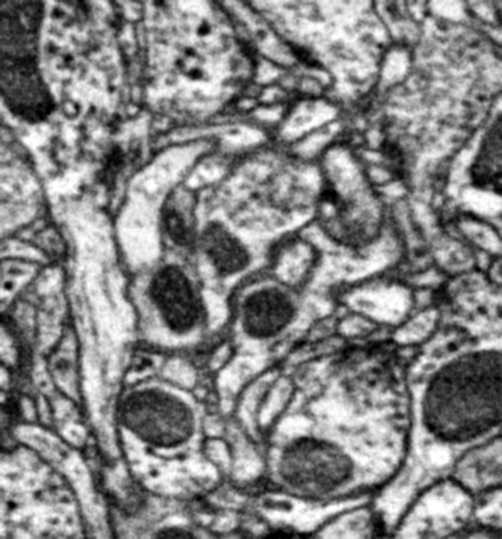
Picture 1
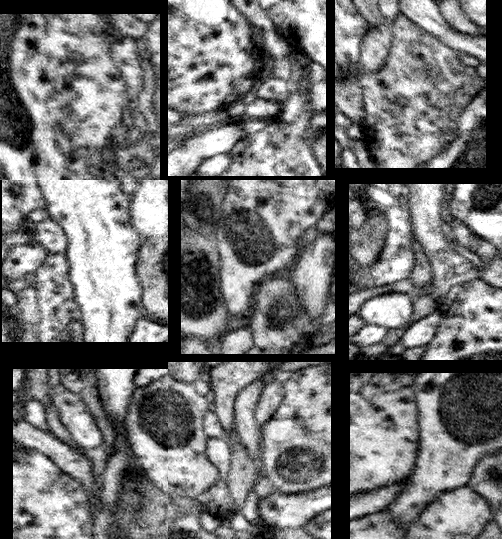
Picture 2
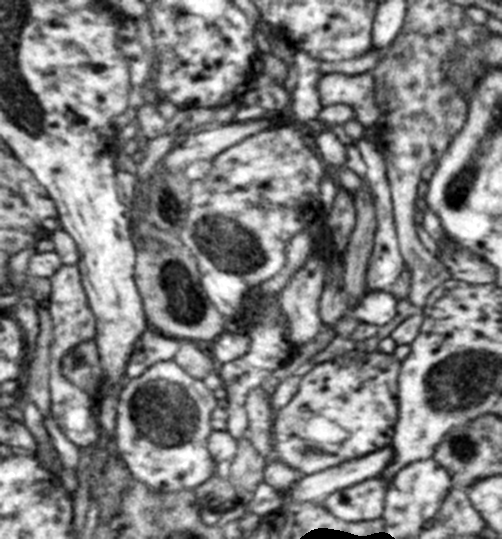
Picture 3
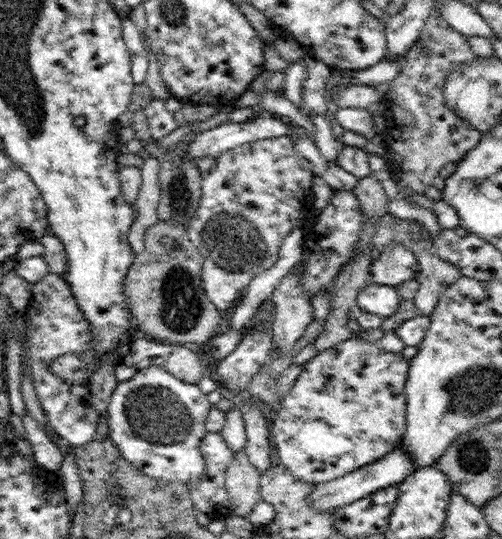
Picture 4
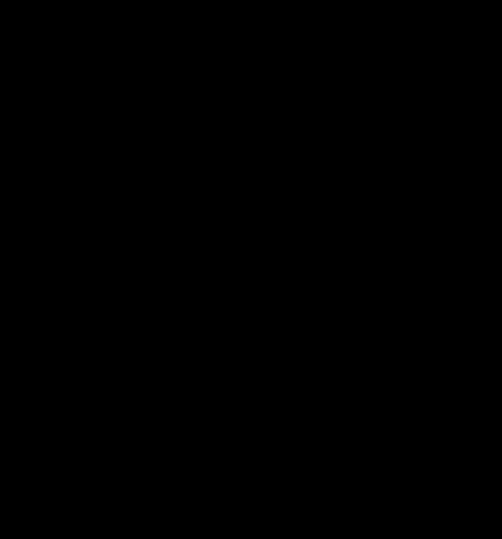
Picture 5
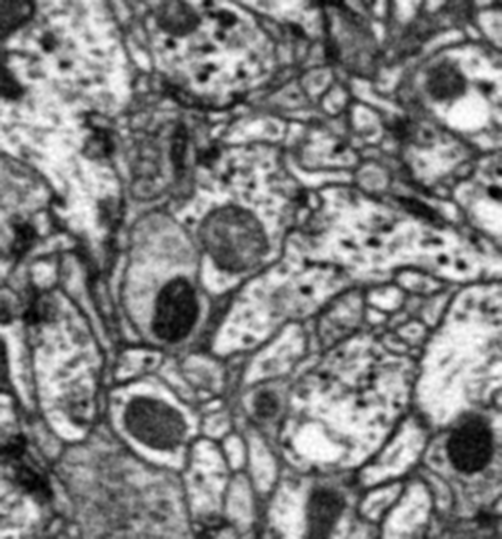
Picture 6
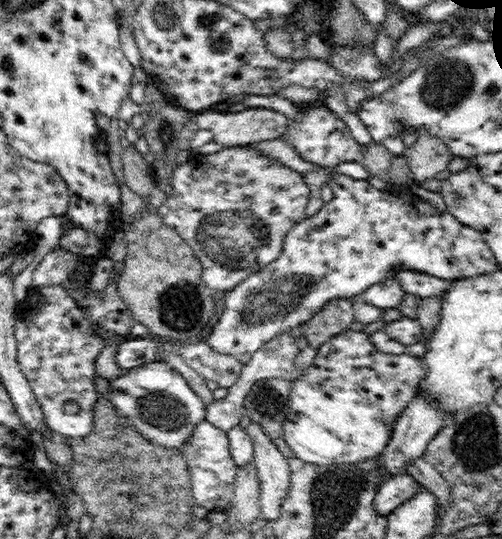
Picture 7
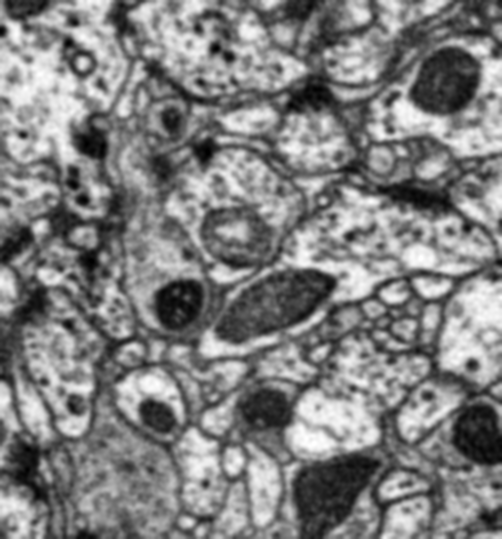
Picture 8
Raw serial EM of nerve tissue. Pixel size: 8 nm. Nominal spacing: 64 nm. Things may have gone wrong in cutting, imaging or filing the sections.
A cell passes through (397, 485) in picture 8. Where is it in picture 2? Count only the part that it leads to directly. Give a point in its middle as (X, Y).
(378, 535)

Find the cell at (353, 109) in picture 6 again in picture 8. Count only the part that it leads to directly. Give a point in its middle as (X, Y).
(467, 92)

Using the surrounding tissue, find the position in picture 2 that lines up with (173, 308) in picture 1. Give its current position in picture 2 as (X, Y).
(191, 290)

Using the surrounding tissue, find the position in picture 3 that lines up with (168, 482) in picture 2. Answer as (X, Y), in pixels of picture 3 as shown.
(168, 483)

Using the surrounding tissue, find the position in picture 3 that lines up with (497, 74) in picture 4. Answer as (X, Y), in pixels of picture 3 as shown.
(484, 41)

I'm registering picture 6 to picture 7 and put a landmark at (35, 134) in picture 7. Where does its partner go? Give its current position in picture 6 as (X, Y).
(19, 136)

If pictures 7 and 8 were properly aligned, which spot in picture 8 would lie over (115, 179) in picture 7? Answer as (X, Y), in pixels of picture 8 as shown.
(114, 177)

